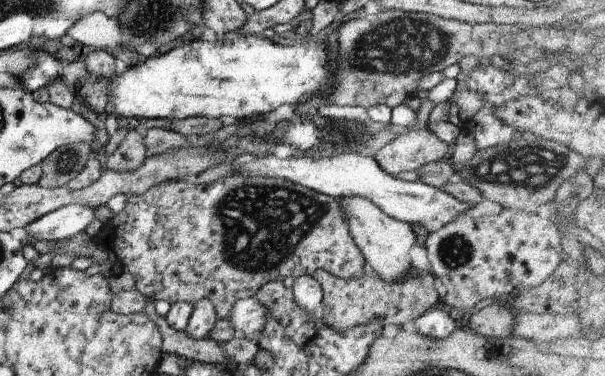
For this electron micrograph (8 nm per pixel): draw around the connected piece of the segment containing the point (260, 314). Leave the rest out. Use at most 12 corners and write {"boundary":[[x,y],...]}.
{"boundary":[[255,297],[231,307],[228,319],[238,334],[255,341],[267,309]]}

